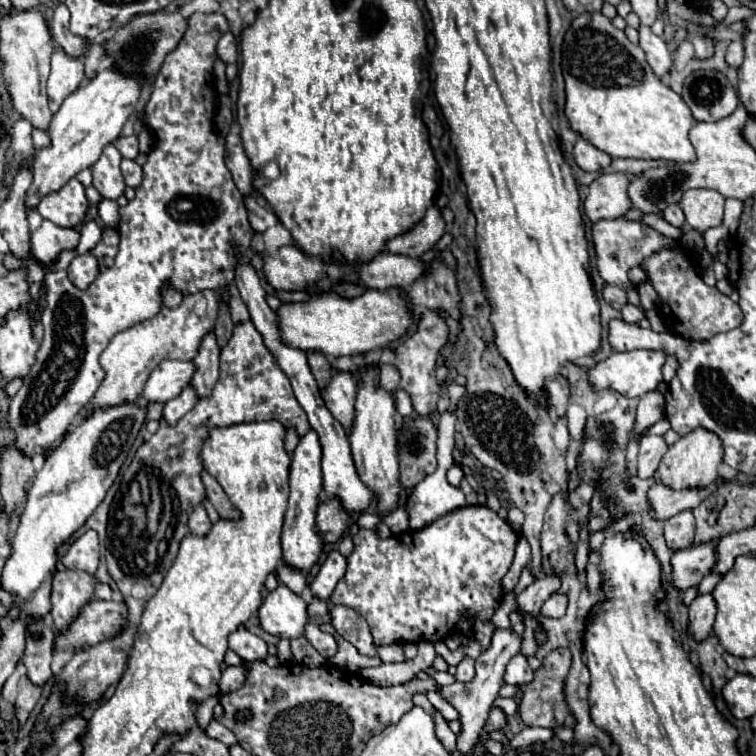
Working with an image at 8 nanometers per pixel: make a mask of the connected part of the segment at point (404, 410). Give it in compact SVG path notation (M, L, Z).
M404 390L396 392L396 412L402 414L402 416L412 414L412 402L410 402L410 396Z

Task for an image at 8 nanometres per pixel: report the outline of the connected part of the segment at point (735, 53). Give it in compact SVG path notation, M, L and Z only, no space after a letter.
M740 40L732 42L732 44L728 46L728 52L726 52L726 62L728 62L728 66L734 68L734 70L738 70L738 66L742 66L742 56L744 56L744 46L742 46L742 42L740 42Z

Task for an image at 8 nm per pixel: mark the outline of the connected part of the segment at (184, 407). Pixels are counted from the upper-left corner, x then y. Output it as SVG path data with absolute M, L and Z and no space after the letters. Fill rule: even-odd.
M188 386L178 398L174 398L174 400L168 400L166 404L164 404L164 410L162 410L162 418L166 420L166 424L168 426L176 426L178 424L178 420L186 414L186 412L190 412L192 408L194 408L194 404L198 402L198 398L196 398L196 392L194 392L194 388L192 386Z

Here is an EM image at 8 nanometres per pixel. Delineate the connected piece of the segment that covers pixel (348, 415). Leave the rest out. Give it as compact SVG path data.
M336 368L328 386L322 388L320 394L326 408L348 432L354 420L354 400L356 400L356 384L354 384L352 374Z

